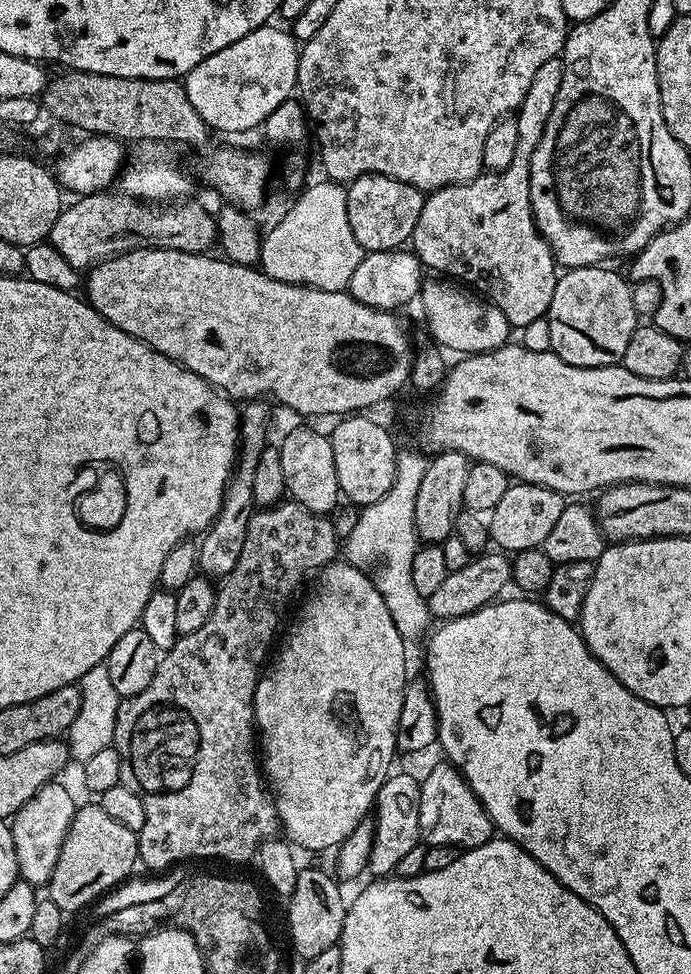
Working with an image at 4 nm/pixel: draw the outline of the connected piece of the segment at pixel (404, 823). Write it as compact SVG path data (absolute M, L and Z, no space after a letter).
M393 771L378 790L374 805L374 846L370 848L368 872L376 878L388 878L395 873L400 859L415 844L421 843L418 826L418 802L420 801L420 780L408 772Z

